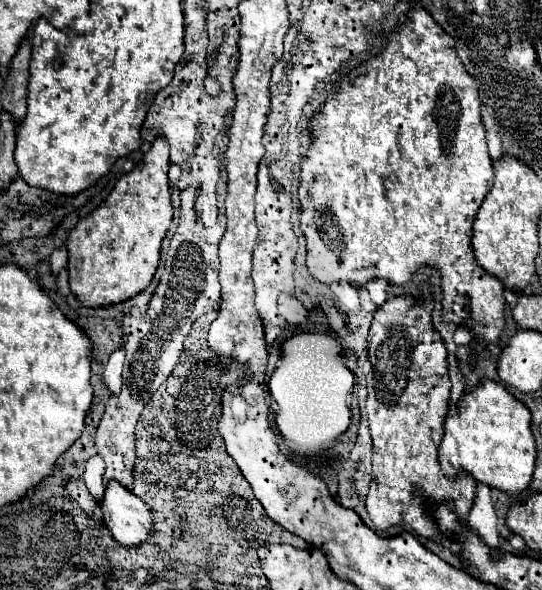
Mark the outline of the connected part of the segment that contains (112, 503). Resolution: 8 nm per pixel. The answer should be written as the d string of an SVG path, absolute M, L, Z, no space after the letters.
M107 483L99 507L103 511L105 527L123 545L143 543L153 531L151 509L143 499L119 483Z

